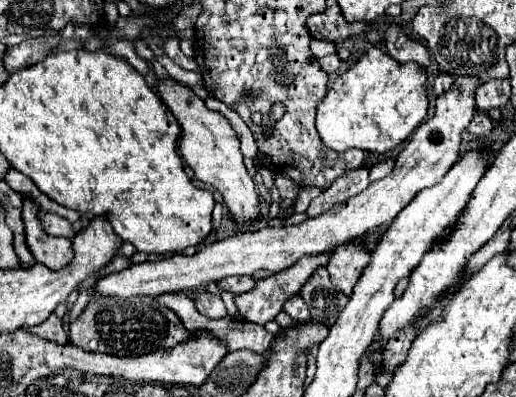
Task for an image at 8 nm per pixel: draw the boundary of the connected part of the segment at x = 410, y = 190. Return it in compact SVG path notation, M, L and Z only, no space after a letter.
M455 76L451 88L447 92L443 92L441 96L437 96L437 104L435 104L435 114L431 118L427 118L423 124L417 126L417 130L413 132L413 136L409 138L409 142L405 144L405 148L399 152L397 160L395 160L395 168L389 176L371 182L361 194L357 194L355 198L349 198L341 204L335 204L329 212L309 218L297 226L281 226L281 228L271 228L265 226L261 230L245 230L245 232L237 232L233 236L227 236L223 240L215 240L215 242L207 242L203 244L193 256L185 256L185 254L175 254L171 258L165 258L161 262L143 262L143 264L131 264L127 270L121 272L113 272L107 274L103 278L99 278L93 284L93 292L91 292L91 300L95 298L131 298L131 296L149 296L149 298L157 298L161 294L171 294L171 292L193 292L195 288L203 288L207 282L215 280L223 280L227 276L245 276L245 274L255 274L259 270L263 272L281 272L289 266L293 266L297 260L301 260L303 256L311 256L311 254L323 254L329 252L337 246L349 244L355 238L363 236L363 234L379 234L385 230L385 226L395 218L395 214L399 214L411 200L413 196L423 190L423 188L431 188L435 186L445 174L447 170L459 160L459 146L461 146L461 134L465 132L465 128L469 126L473 112L475 112L475 90L481 84L481 80L477 76Z

